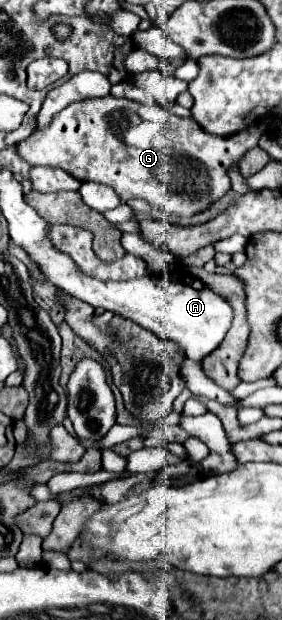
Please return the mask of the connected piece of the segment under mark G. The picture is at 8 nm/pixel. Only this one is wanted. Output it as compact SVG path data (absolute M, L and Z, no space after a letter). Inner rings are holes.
M108 95L68 105L52 119L46 129L32 133L16 147L22 159L32 165L58 167L78 181L96 181L110 185L118 193L122 203L128 203L130 199L144 199L146 203L150 203L150 207L158 207L168 215L192 217L208 209L214 201L222 199L230 191L230 169L238 165L246 151L258 145L258 139L264 131L266 125L254 125L232 137L214 137L202 131L202 127L192 117L178 117L160 105L144 105L132 99L118 99ZM138 125L152 125L152 129L148 129L148 133L138 133Z

